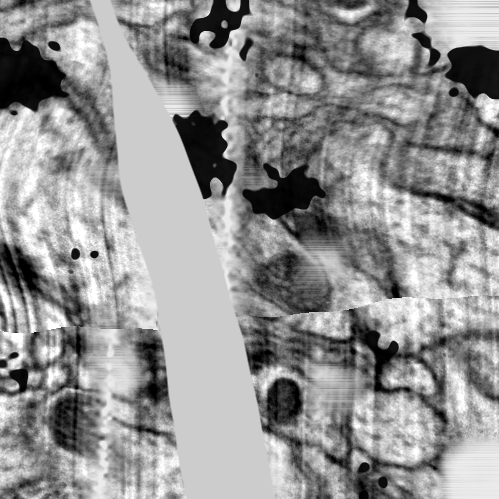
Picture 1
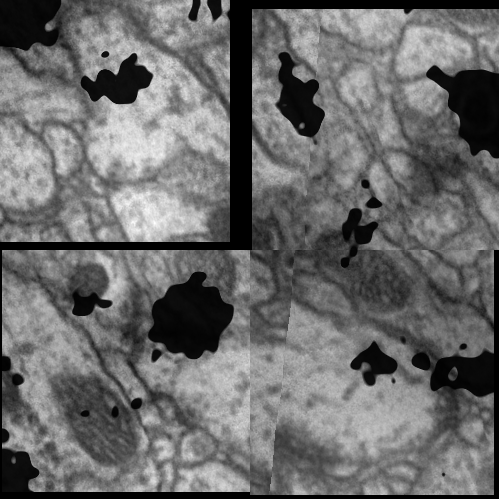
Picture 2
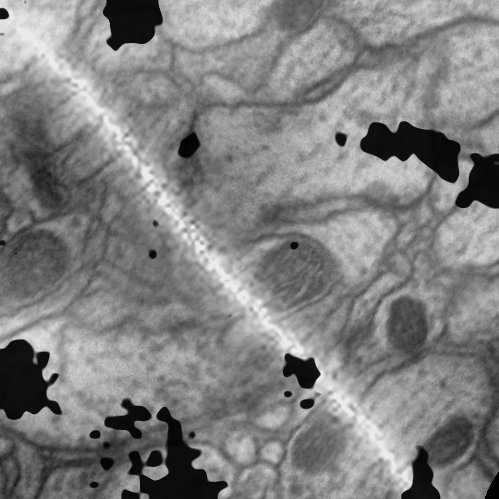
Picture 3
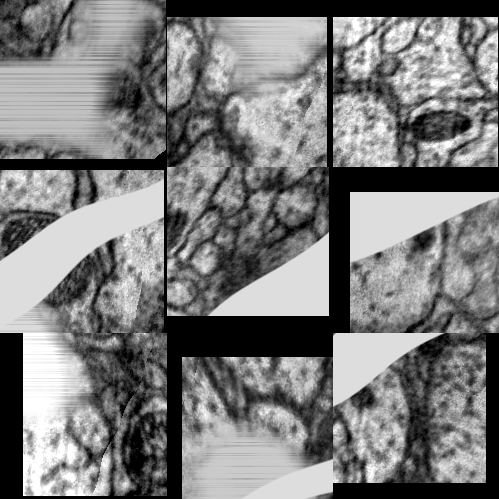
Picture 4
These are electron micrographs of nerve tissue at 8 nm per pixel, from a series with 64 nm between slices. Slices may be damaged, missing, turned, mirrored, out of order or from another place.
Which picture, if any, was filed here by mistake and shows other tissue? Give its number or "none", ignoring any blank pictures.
none

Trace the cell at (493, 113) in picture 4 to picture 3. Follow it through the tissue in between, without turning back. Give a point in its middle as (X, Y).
(398, 262)

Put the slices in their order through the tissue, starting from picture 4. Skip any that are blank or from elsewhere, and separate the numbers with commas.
4, 3, 1, 2

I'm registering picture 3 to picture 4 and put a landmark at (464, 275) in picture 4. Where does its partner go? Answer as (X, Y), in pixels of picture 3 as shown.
(218, 83)

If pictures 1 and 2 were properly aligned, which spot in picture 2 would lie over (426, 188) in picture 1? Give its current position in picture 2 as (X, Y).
(262, 131)

